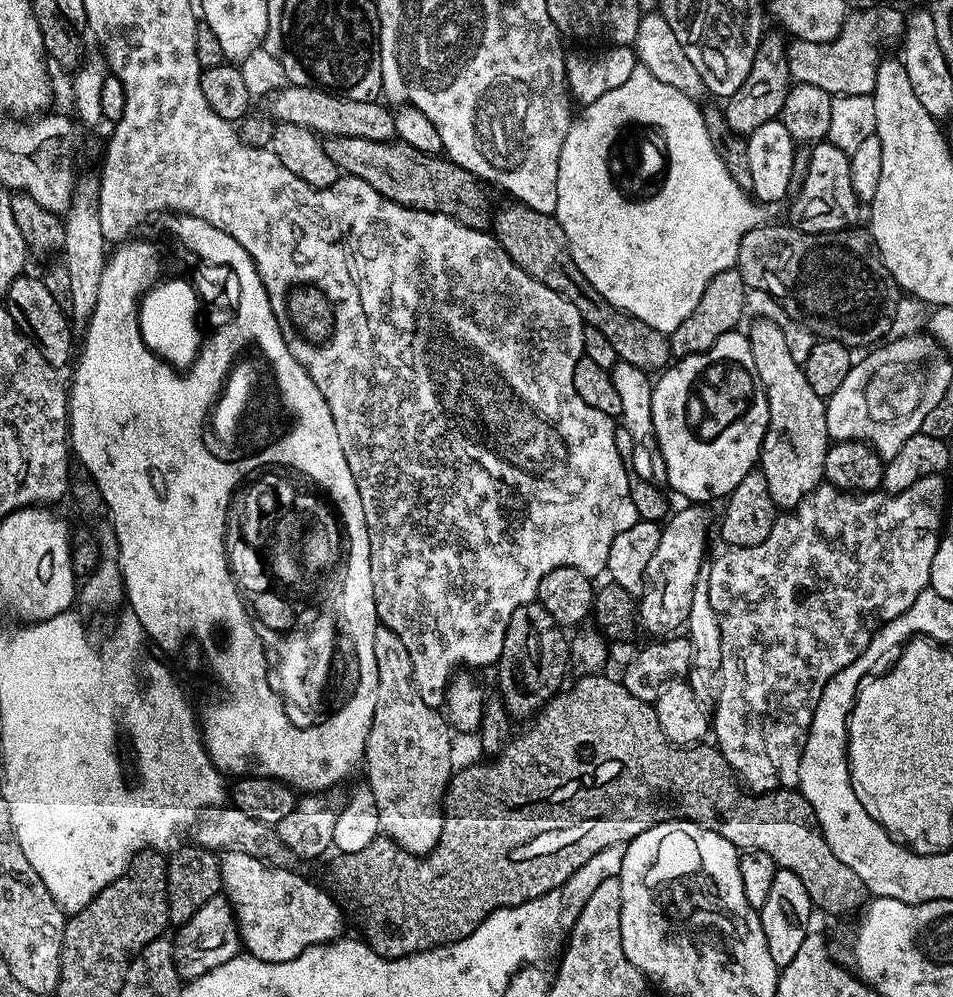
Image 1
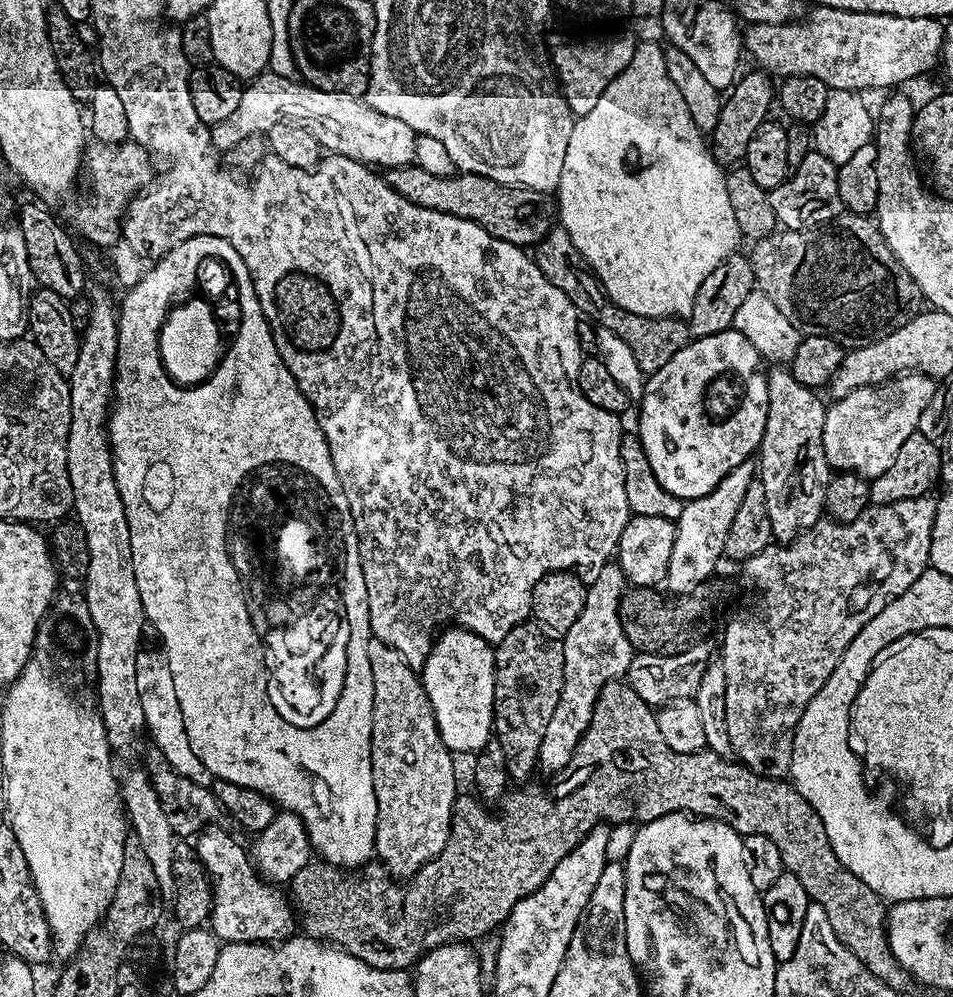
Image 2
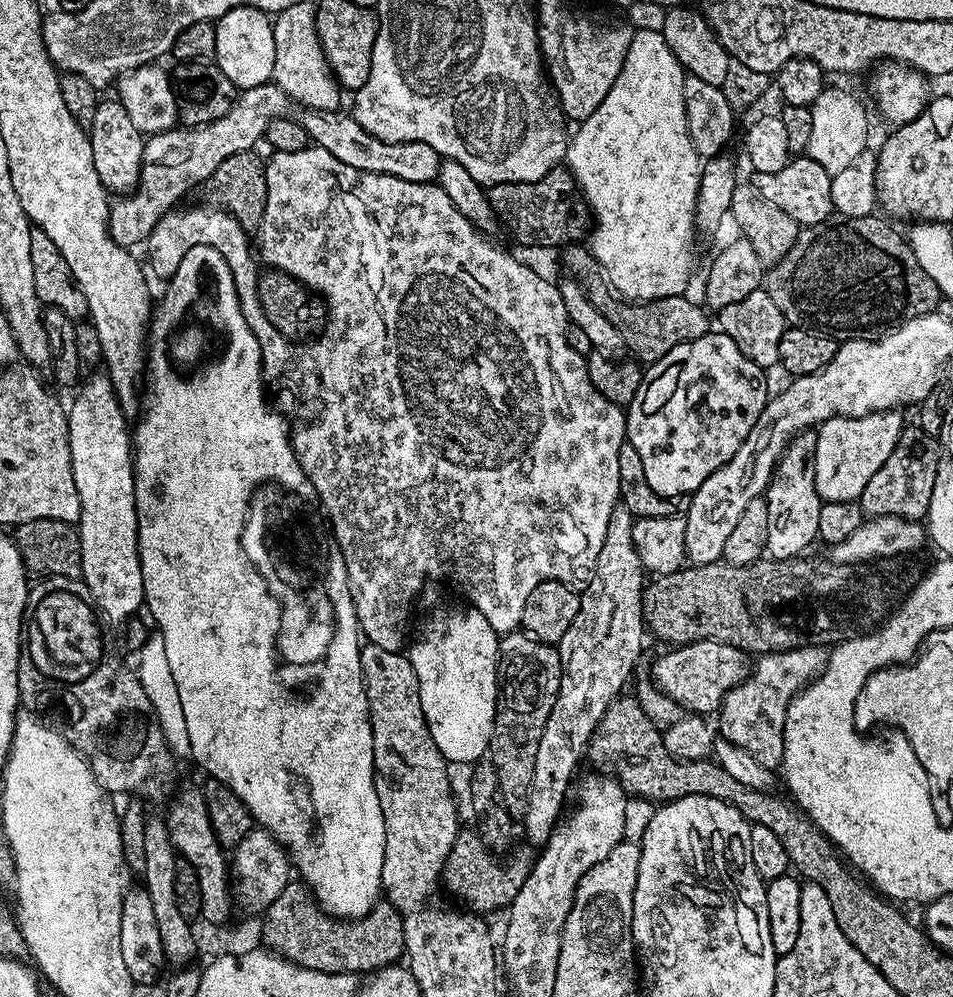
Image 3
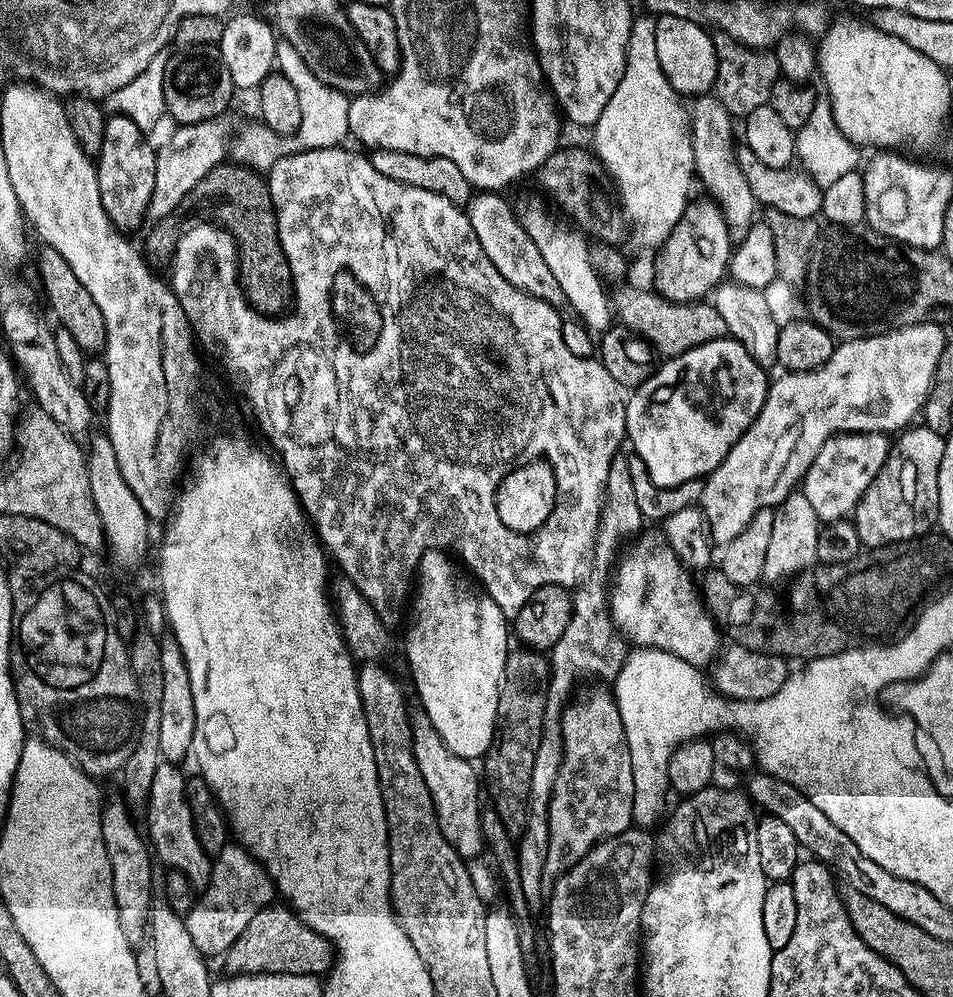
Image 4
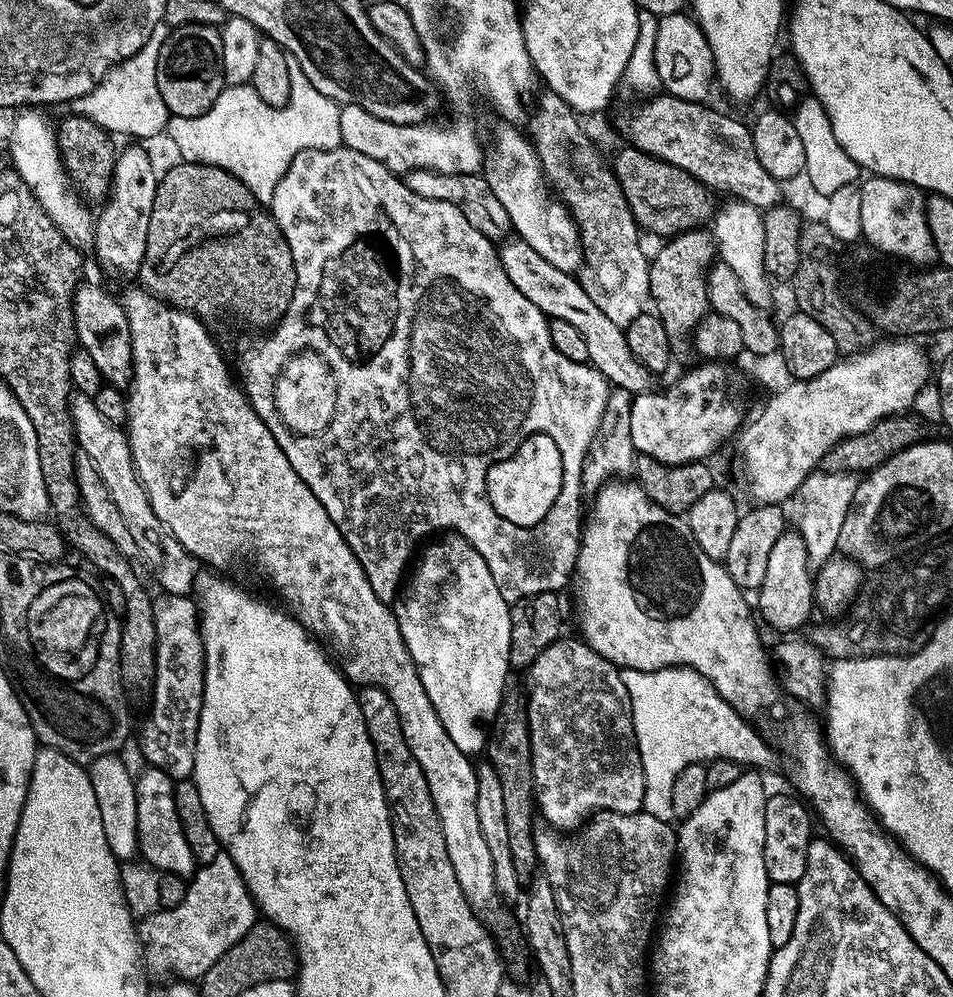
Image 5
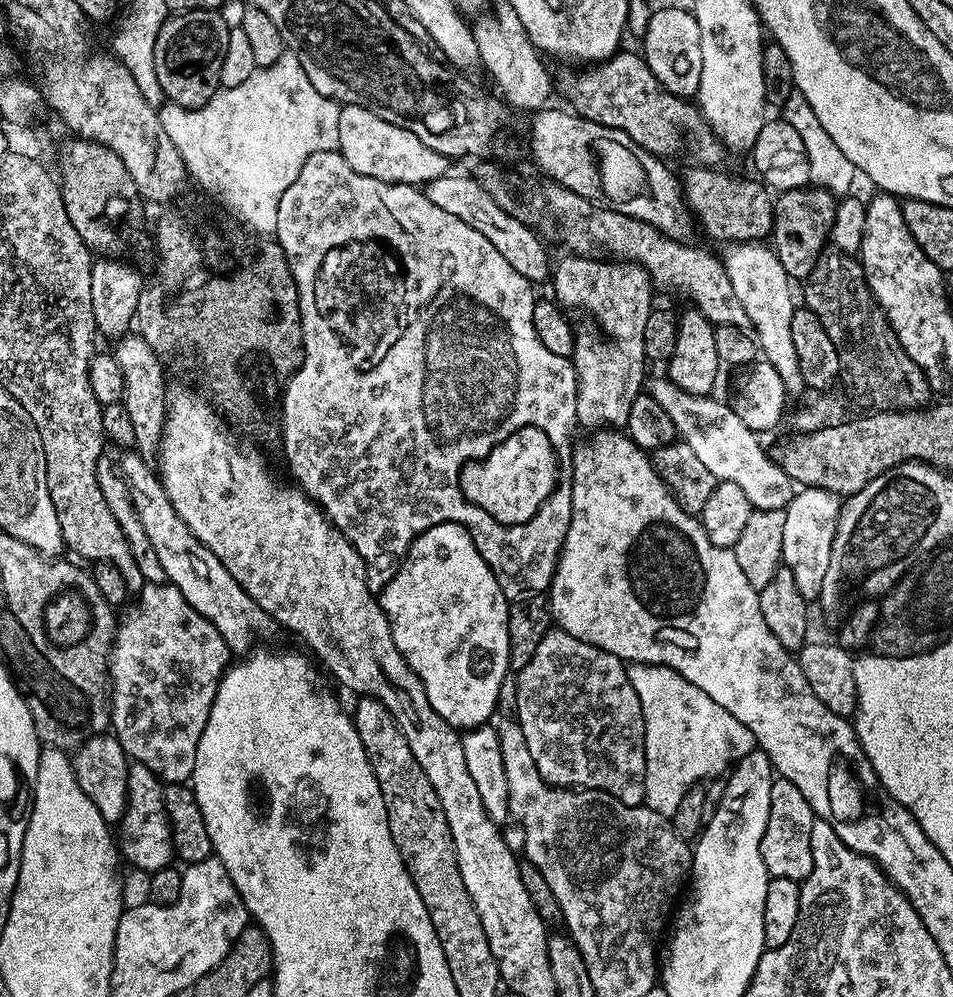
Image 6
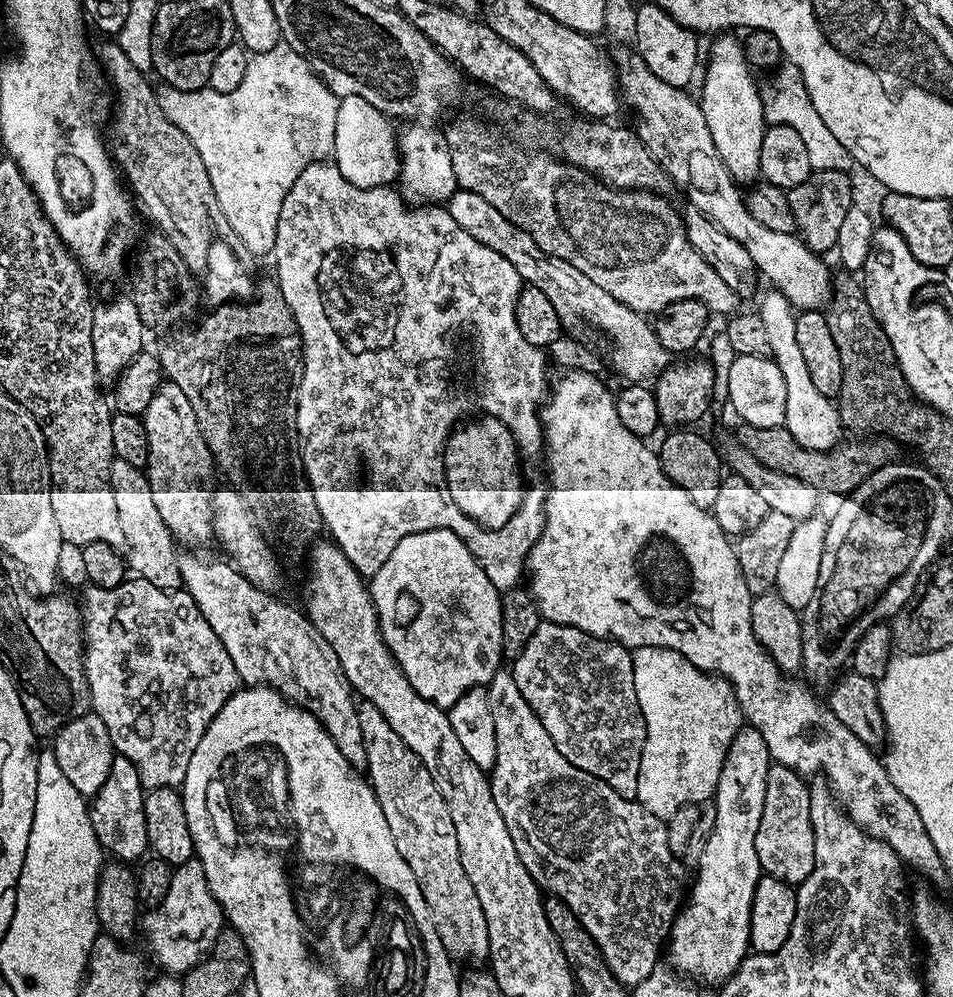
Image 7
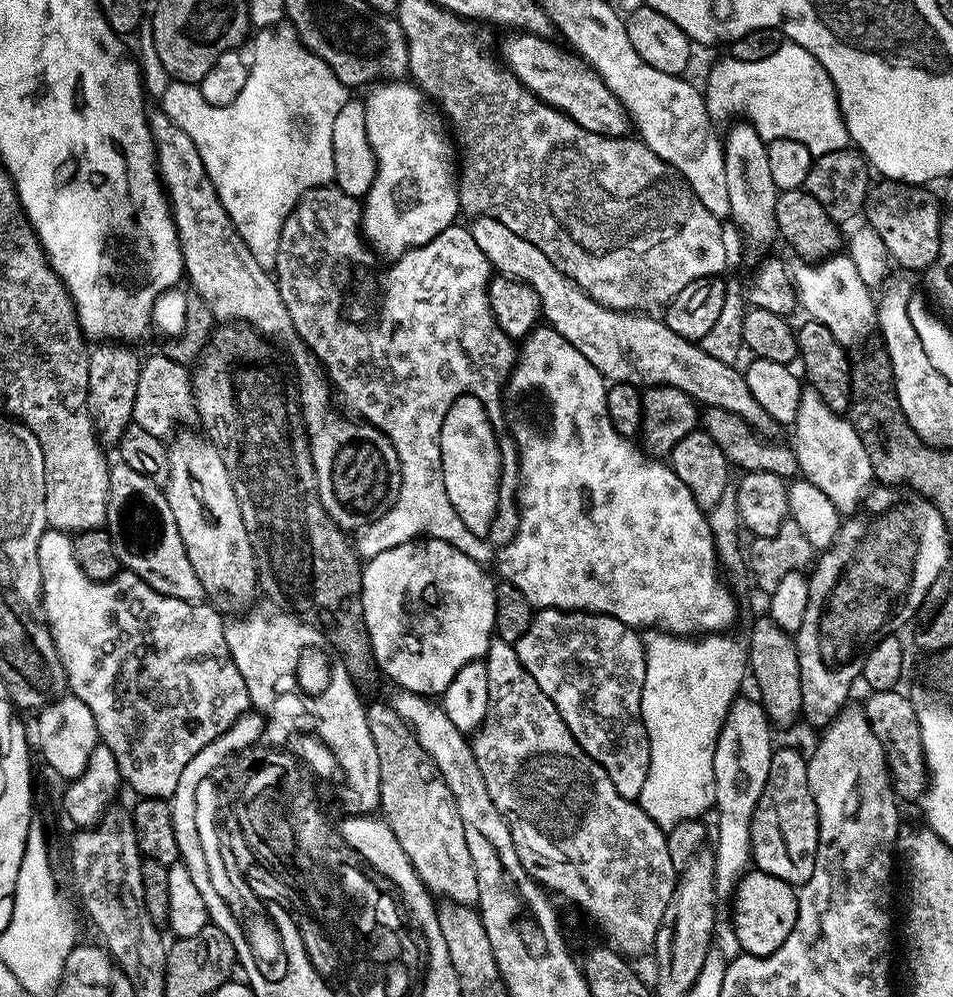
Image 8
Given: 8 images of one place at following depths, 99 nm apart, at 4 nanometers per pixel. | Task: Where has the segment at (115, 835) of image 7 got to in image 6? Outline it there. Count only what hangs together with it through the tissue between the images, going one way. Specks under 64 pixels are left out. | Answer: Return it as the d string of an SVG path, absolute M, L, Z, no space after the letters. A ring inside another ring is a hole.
M135 762L128 765L128 801L118 825L118 852L144 874L167 868L174 860L172 831L164 806L164 784L149 768Z

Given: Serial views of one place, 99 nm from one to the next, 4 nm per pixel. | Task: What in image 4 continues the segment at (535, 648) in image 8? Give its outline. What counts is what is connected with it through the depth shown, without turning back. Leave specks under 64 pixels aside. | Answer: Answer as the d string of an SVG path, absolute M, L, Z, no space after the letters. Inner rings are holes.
M596 688L581 700L575 700L560 716L560 745L564 747L564 753L548 803L550 854L546 854L544 871L548 878L560 876L574 867L600 841L633 827L634 774L615 695Z

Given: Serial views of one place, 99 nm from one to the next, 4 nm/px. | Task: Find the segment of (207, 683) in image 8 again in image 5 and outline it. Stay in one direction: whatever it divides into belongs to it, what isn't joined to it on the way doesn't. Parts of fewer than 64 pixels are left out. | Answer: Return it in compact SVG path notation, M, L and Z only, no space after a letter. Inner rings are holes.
M164 594L154 603L154 622L156 623L156 677L152 687L152 699L148 717L144 725L139 725L140 752L148 759L153 768L162 770L171 776L173 781L189 779L196 761L196 735L198 722L202 714L202 698L204 697L204 638L200 635L198 608L188 601L184 594Z

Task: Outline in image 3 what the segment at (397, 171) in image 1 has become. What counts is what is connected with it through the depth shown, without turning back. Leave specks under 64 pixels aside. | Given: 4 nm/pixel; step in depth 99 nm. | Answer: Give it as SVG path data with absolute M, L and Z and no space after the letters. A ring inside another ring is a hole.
M567 167L551 168L545 176L534 182L506 182L493 184L487 189L488 205L494 210L497 221L514 239L528 248L556 248L569 243L568 237L568 192L576 192L578 185Z

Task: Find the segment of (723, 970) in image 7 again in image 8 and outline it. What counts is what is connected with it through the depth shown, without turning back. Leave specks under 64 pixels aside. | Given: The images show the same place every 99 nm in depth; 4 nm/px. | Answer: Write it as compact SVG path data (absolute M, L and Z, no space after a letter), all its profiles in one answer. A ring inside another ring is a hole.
M738 698L730 706L726 718L720 725L720 737L712 750L712 786L716 796L714 812L714 851L716 854L716 891L735 893L736 884L750 864L752 843L750 822L754 818L754 806L766 790L766 778L770 774L770 758L774 751L772 744L773 725L770 723L764 705L759 699Z

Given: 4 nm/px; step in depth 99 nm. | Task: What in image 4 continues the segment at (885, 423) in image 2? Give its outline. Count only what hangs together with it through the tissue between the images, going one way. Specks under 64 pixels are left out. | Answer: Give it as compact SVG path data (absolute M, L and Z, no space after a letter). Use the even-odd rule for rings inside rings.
M857 432L832 436L822 450L818 450L810 470L804 475L802 491L810 506L814 506L814 514L818 514L821 522L843 520L855 513L856 503L870 482L874 482L878 470L882 470L889 447L889 437L883 432Z

